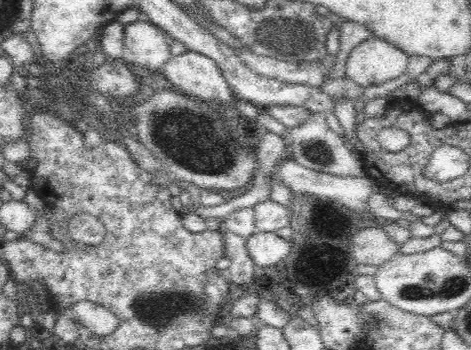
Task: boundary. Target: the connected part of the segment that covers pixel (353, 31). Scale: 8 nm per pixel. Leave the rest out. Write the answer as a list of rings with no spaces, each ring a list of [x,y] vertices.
[[[345,21],[340,25],[340,43],[339,52],[334,59],[334,65],[328,73],[326,79],[338,79],[339,77],[345,77],[345,63],[348,56],[354,47],[360,45],[362,41],[373,37],[372,32],[368,30],[368,27],[362,26],[362,24]]]

